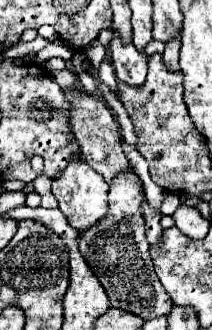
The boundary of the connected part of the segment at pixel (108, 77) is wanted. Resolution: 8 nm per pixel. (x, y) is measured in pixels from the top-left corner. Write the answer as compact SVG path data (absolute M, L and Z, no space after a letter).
M105 57L105 61L99 65L99 81L101 81L101 83L107 83L107 85L111 87L111 91L113 91L115 95L119 95L119 93L117 93L117 77L115 77L115 71L111 69L111 63L107 61L107 57Z

